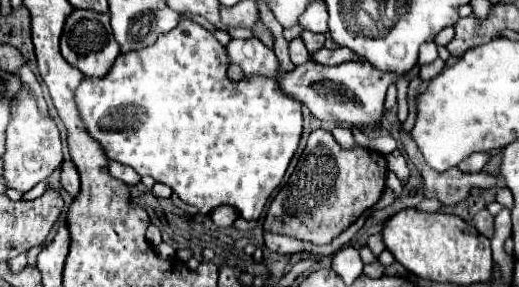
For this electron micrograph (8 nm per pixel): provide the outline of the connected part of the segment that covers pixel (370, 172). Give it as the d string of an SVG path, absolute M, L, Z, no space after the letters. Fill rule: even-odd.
M319 128L311 132L305 154L299 158L287 186L273 198L263 228L311 244L329 244L347 230L367 208L371 208L385 190L387 160L379 152L365 148L343 150L331 132ZM327 154L327 156L311 156Z

